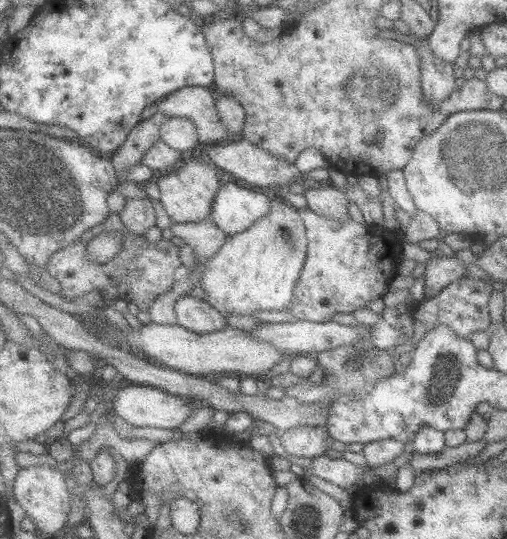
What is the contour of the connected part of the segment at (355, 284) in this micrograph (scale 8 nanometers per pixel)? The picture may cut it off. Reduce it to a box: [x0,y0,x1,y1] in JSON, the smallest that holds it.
[285,207,402,323]

